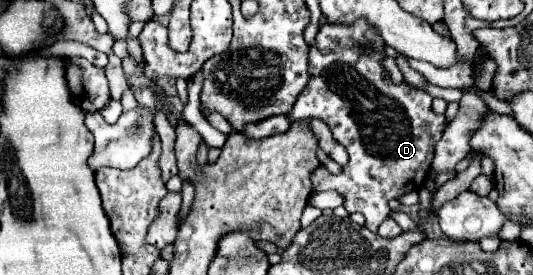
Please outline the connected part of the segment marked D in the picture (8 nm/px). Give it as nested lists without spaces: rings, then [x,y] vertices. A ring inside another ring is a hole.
[[[358,20],[352,26],[342,24],[324,24],[316,34],[314,44],[308,48],[308,70],[322,70],[322,74],[310,74],[304,90],[296,98],[296,104],[288,110],[288,120],[304,120],[304,118],[318,118],[326,122],[334,134],[334,138],[346,146],[350,160],[342,168],[340,174],[332,174],[320,166],[312,174],[314,192],[316,190],[338,190],[344,196],[344,208],[352,212],[362,212],[366,216],[366,228],[376,232],[378,226],[388,218],[390,208],[388,202],[392,198],[400,198],[412,190],[420,190],[422,182],[428,176],[428,168],[434,158],[434,146],[444,132],[444,116],[432,112],[432,96],[424,90],[412,88],[406,82],[394,84],[388,82],[386,68],[382,60],[386,58],[384,44],[374,38],[374,30],[368,26],[366,20]],[[364,48],[372,48],[370,54]]]

